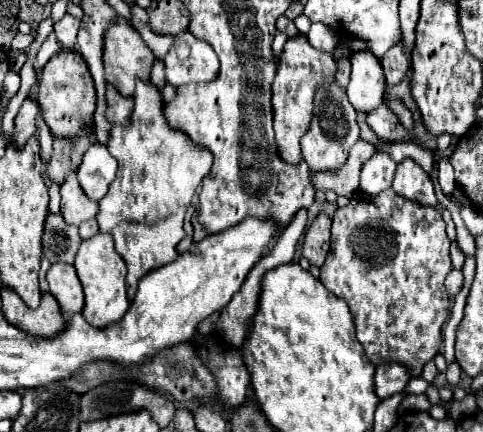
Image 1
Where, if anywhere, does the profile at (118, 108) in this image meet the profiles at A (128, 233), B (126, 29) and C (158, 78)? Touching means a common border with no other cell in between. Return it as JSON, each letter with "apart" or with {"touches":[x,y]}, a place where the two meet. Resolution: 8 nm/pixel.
{"A":{"touches":[130,114]},"B":{"touches":[117,90]},"C":"apart"}

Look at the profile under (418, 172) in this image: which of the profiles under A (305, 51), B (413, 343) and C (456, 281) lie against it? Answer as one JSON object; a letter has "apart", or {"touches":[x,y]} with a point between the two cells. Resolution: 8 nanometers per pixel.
{"A":"apart","B":{"touches":[411,199]},"C":"apart"}

